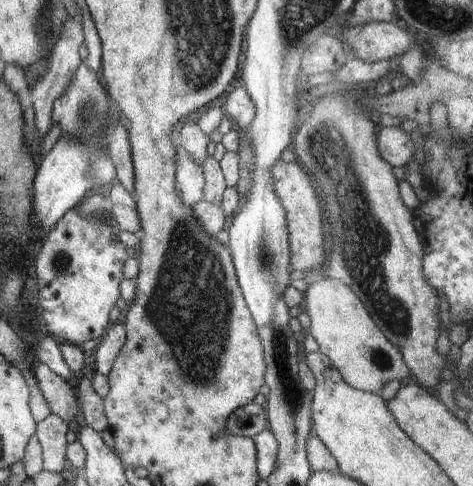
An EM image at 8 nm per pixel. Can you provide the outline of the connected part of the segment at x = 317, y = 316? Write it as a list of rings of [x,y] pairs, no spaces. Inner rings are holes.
[[[318,278],[303,292],[306,314],[310,317],[309,333],[316,340],[319,351],[355,389],[380,392],[391,380],[412,375],[400,351],[380,332],[360,299],[340,280]]]

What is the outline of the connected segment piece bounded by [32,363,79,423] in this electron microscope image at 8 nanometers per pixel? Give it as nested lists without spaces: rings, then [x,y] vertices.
[[[44,363],[32,367],[32,373],[51,408],[51,412],[57,414],[67,423],[73,420],[79,408],[78,398],[74,394],[75,385],[58,376]]]

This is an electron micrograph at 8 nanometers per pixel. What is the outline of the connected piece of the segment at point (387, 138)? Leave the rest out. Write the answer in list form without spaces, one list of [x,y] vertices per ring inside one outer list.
[[[382,127],[377,135],[378,152],[390,166],[405,167],[414,157],[416,141],[399,127]]]

